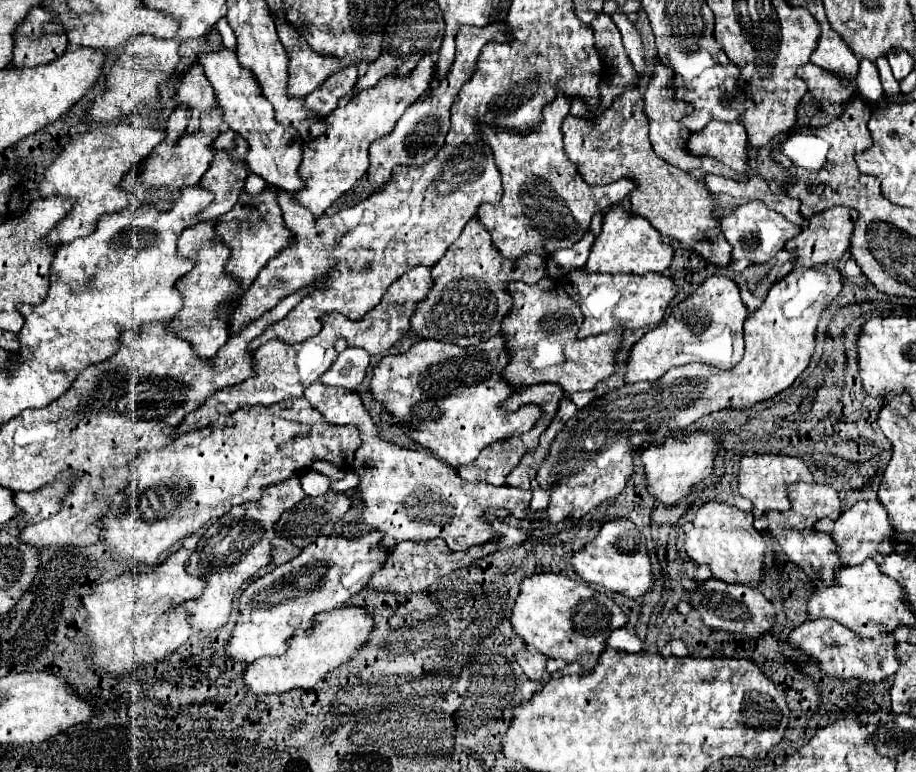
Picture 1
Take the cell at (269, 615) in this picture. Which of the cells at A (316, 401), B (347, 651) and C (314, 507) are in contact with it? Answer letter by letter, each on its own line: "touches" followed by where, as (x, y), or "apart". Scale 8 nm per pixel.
A: touches (380, 540)
B: touches (293, 635)
C: touches (315, 539)

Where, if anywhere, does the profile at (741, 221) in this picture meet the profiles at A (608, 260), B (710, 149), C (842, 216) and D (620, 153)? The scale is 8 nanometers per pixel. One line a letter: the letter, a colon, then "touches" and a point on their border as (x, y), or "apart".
A: apart
B: apart
C: touches (792, 237)
D: touches (725, 238)

